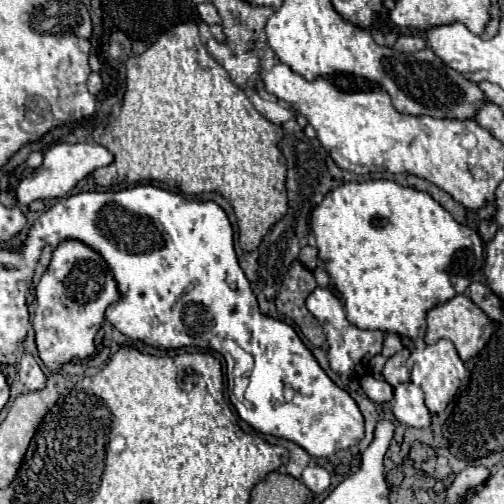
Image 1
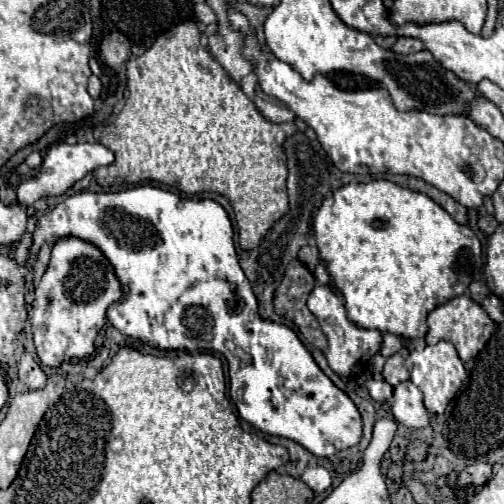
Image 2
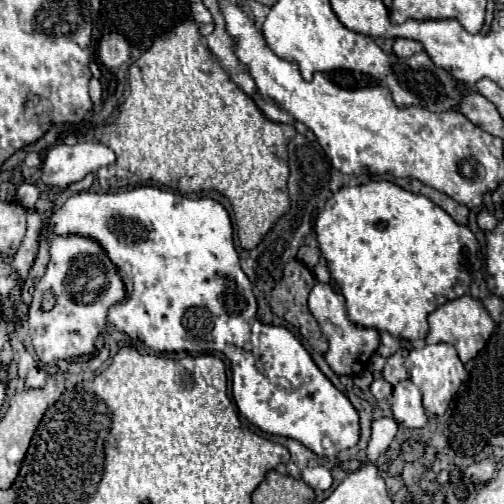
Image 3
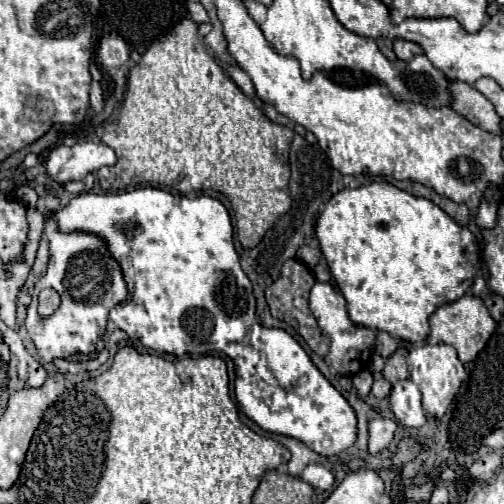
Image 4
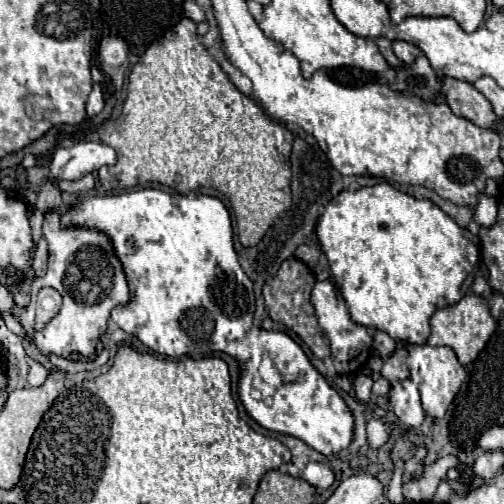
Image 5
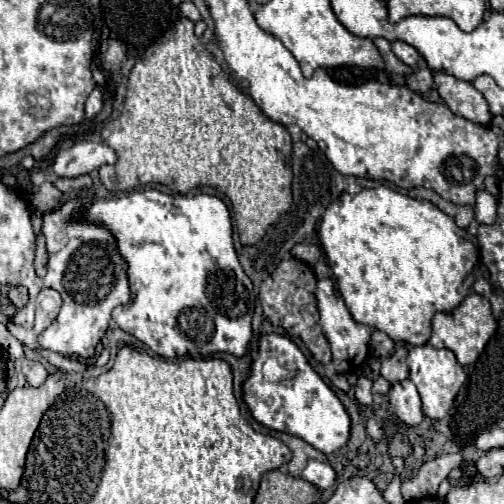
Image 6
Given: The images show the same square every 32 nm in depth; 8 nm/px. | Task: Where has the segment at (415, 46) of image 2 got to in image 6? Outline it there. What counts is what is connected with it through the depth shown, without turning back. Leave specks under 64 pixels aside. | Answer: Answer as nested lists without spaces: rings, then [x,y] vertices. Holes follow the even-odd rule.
[[[392,42],[392,50],[394,50],[394,54],[404,62],[404,64],[408,64],[408,66],[416,66],[418,64],[418,60],[422,58],[420,56],[420,52],[414,48],[414,46],[410,46],[410,44],[406,44],[406,42]]]

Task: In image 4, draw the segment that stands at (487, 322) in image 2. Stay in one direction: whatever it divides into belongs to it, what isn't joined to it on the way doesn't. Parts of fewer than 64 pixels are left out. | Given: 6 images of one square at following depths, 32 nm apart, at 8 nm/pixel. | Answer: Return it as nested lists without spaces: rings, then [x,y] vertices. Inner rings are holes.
[[[464,294],[462,298],[440,306],[432,316],[430,316],[430,334],[426,338],[428,344],[452,344],[460,356],[460,360],[466,364],[474,360],[481,352],[496,328],[496,323],[492,320],[488,308],[484,308],[484,302],[472,294]]]

